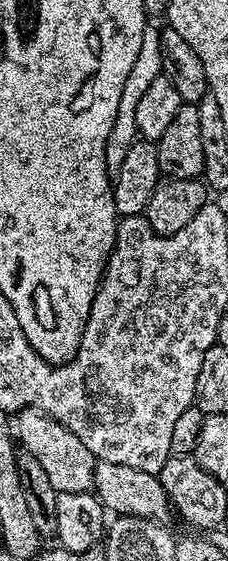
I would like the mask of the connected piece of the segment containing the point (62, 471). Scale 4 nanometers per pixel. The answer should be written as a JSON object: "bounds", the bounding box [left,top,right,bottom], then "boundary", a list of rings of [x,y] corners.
{"bounds":[16,409,96,494],"boundary":[[[36,409],[21,410],[16,420],[16,437],[21,448],[36,457],[58,494],[89,493],[93,490],[96,458],[90,454],[88,447],[84,447],[84,443],[80,443],[80,439],[76,439],[76,435],[72,435],[72,431],[68,431],[59,421],[46,413],[39,413]]]}

